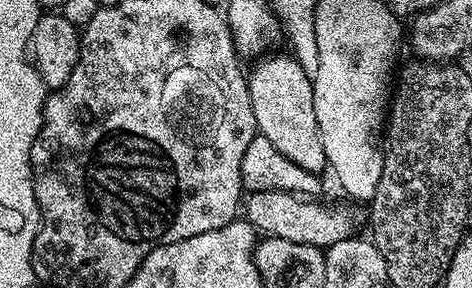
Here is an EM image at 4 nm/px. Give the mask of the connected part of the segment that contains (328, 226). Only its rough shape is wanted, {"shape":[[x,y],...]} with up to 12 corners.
{"shape":[[253,191],[242,215],[273,239],[327,249],[356,215],[291,191]]}

